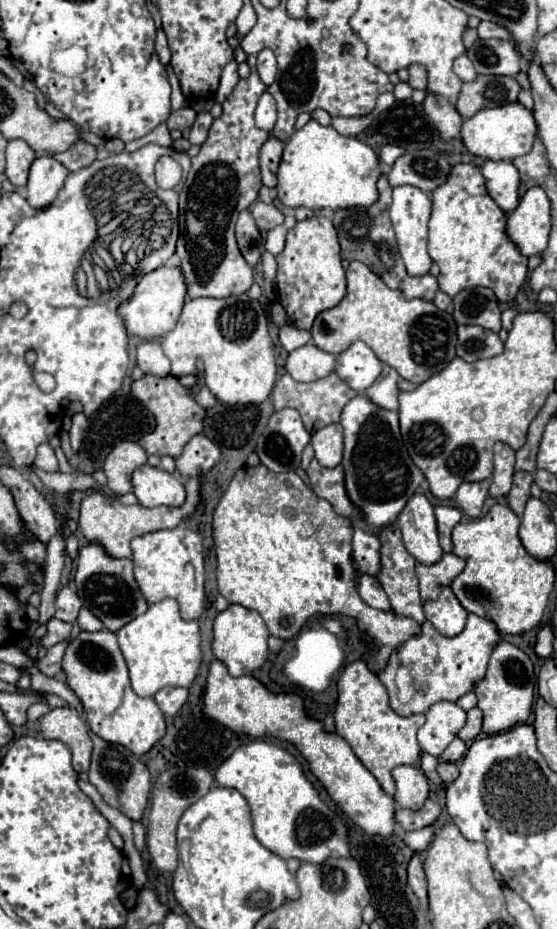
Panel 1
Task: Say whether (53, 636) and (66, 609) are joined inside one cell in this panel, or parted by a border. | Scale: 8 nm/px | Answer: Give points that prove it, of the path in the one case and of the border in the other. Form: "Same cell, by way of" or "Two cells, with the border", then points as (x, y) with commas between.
Two cells, with the border (54, 617), (57, 618), (57, 620), (62, 620), (63, 622), (68, 622), (72, 625)

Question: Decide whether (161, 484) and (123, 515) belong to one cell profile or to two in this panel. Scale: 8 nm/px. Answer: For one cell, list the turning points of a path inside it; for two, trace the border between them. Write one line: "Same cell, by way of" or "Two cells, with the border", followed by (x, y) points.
Two cells, with the border (138, 503), (141, 504), (141, 506), (144, 506), (144, 509), (156, 508), (157, 506), (182, 506), (186, 500), (186, 488), (184, 487), (183, 480)

